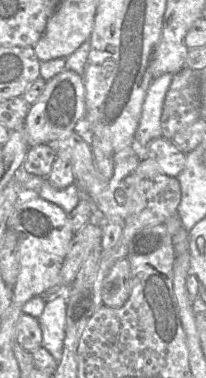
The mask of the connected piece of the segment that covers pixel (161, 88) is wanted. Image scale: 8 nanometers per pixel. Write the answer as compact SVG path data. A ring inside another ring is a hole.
M166 73L154 79L146 93L135 141L146 146L151 140L162 136L161 117L166 94L174 74Z

